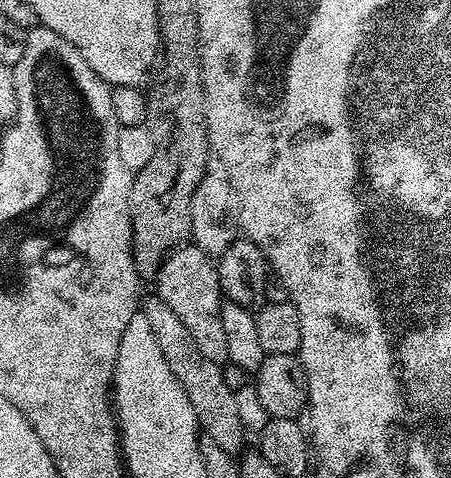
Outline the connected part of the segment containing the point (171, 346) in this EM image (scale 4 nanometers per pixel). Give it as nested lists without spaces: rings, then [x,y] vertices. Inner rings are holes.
[[[150,295],[147,301],[145,298],[144,311],[148,315],[152,333],[156,335],[156,343],[160,343],[160,351],[164,351],[168,367],[172,367],[172,375],[176,375],[176,379],[180,379],[180,383],[188,391],[188,403],[192,403],[199,430],[214,443],[224,447],[224,451],[235,455],[241,454],[246,433],[242,430],[242,409],[238,406],[240,397],[224,383],[223,366],[212,363],[204,359],[204,355],[200,355],[196,339],[188,335],[188,327],[180,323],[179,317],[172,312],[172,307],[168,307],[168,303],[164,303],[156,295]]]

